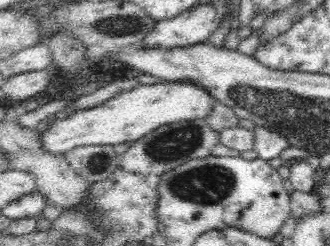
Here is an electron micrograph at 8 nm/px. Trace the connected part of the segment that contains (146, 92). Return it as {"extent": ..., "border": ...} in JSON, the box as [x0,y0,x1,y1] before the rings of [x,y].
{"extent":[40,82,216,154],"border":[[[192,82],[141,84],[121,92],[93,108],[74,111],[67,118],[56,119],[40,134],[42,149],[51,154],[64,154],[87,145],[114,145],[135,142],[163,124],[182,120],[203,119],[216,101],[204,88]]]}

